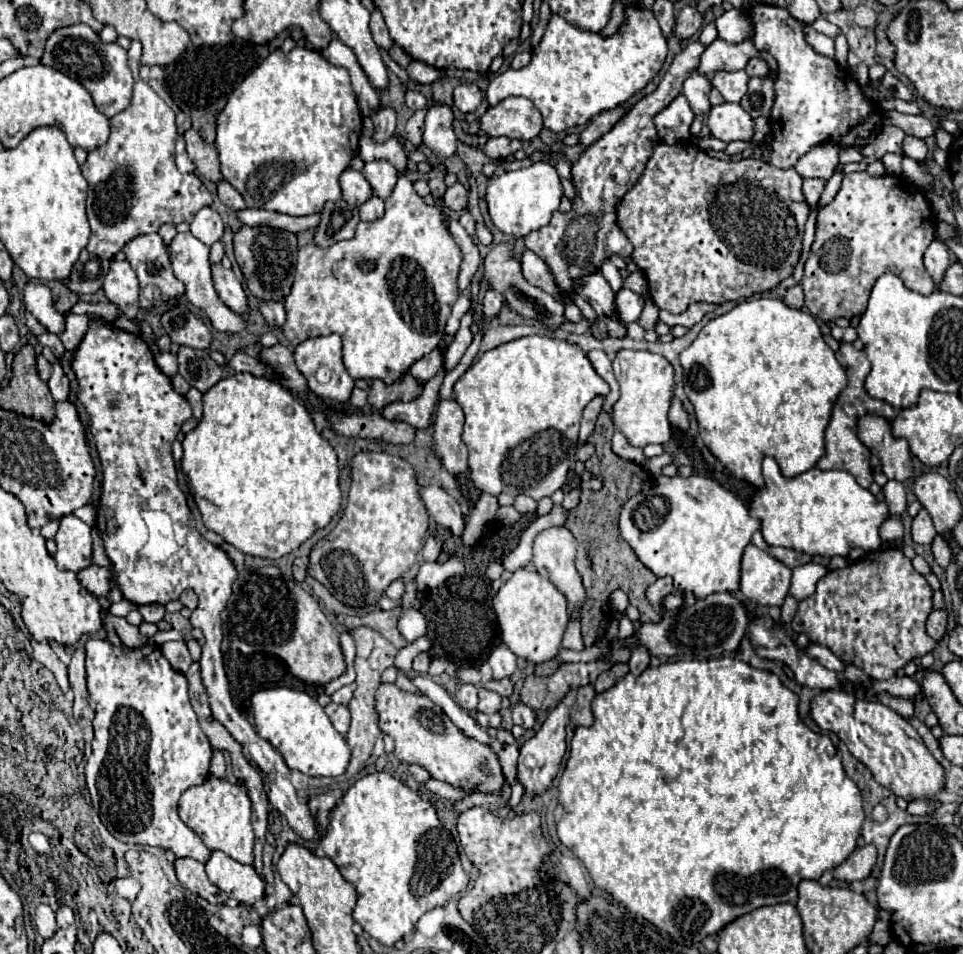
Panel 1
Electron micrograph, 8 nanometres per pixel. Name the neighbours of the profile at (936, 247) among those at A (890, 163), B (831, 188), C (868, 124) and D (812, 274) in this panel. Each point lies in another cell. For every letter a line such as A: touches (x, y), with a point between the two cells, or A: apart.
A: apart
B: apart
C: apart
D: touches (925, 265)

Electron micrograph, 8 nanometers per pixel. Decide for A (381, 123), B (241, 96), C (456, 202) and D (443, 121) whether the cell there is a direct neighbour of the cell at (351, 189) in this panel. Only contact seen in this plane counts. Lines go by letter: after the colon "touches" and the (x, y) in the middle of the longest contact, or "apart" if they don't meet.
A: apart
B: touches (339, 182)
C: apart
D: apart

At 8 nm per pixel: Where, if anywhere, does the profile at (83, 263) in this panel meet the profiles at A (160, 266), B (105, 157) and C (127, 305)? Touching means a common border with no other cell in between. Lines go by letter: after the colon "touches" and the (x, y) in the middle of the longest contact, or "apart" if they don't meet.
A: apart
B: touches (97, 255)
C: touches (106, 273)

